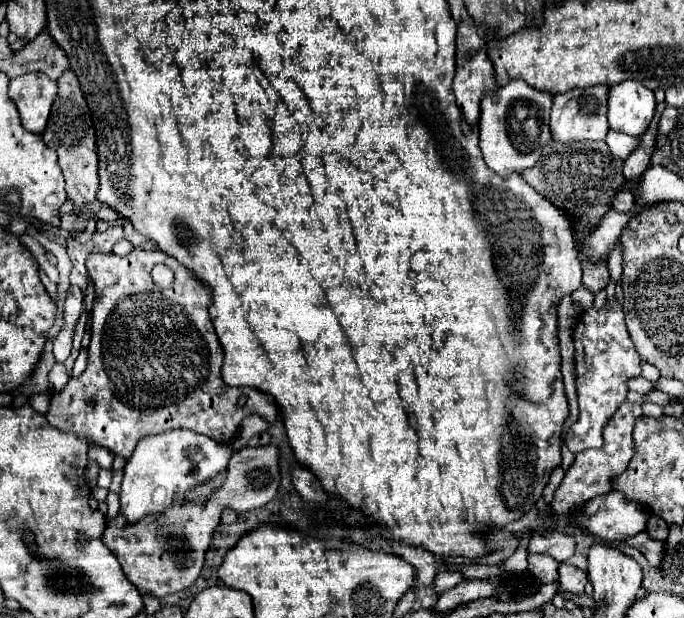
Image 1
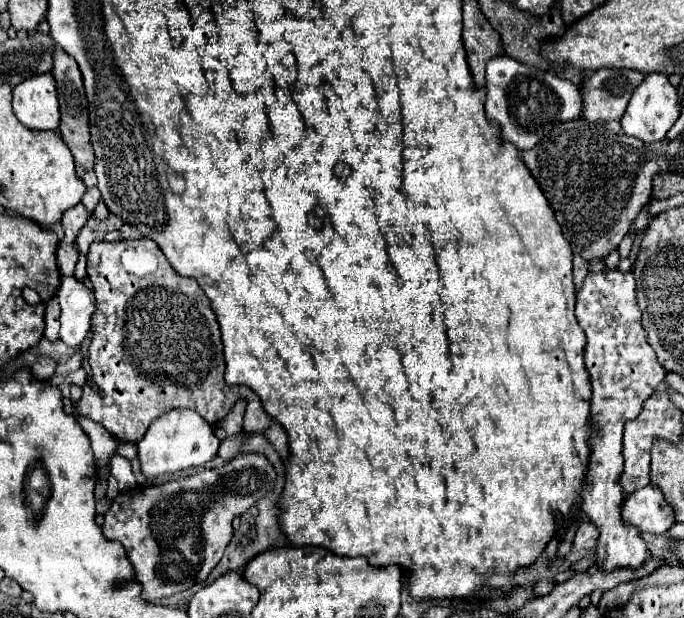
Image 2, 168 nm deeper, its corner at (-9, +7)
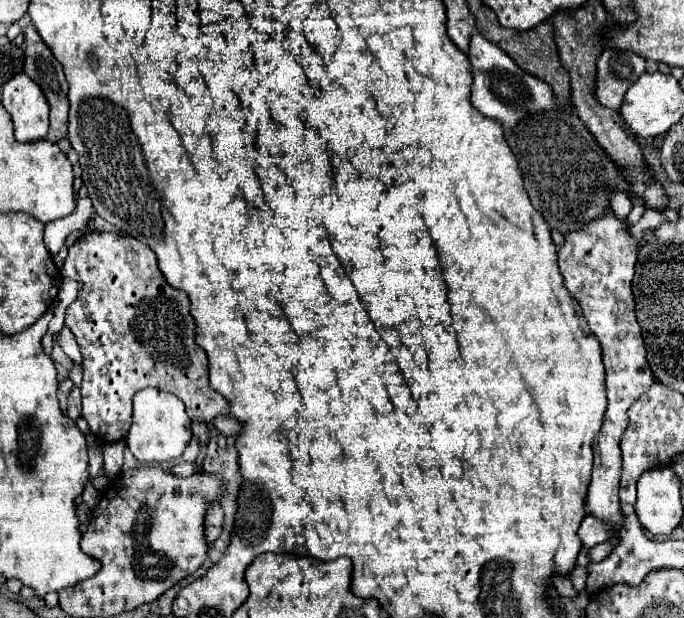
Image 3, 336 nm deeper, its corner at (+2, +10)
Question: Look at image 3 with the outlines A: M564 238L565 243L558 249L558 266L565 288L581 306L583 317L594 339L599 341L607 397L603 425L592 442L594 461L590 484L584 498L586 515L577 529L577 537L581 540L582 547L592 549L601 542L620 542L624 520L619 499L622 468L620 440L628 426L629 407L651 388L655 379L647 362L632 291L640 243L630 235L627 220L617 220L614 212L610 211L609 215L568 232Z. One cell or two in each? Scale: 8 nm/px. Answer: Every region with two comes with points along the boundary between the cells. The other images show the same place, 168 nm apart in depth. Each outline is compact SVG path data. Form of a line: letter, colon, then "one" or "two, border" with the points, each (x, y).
A: two, border (586, 513), (597, 517), (609, 527), (610, 540)

